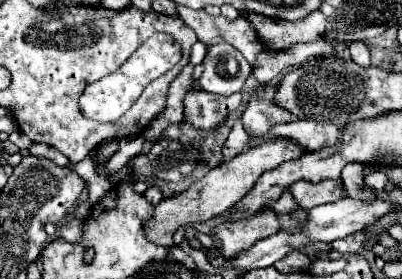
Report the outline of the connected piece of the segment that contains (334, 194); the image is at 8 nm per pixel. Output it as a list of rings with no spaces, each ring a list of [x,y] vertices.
[[[297,181],[289,187],[293,199],[303,209],[313,209],[317,205],[333,203],[341,197],[341,185],[335,181],[321,181],[321,183],[309,183],[309,181]]]

